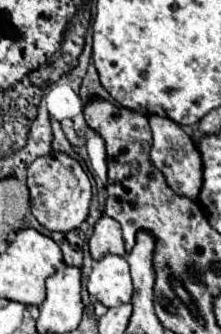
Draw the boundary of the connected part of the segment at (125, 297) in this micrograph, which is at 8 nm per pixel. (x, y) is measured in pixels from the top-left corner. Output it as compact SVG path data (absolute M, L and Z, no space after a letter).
M106 255L104 259L96 261L88 277L86 289L106 307L130 303L132 281L126 259L118 255Z

